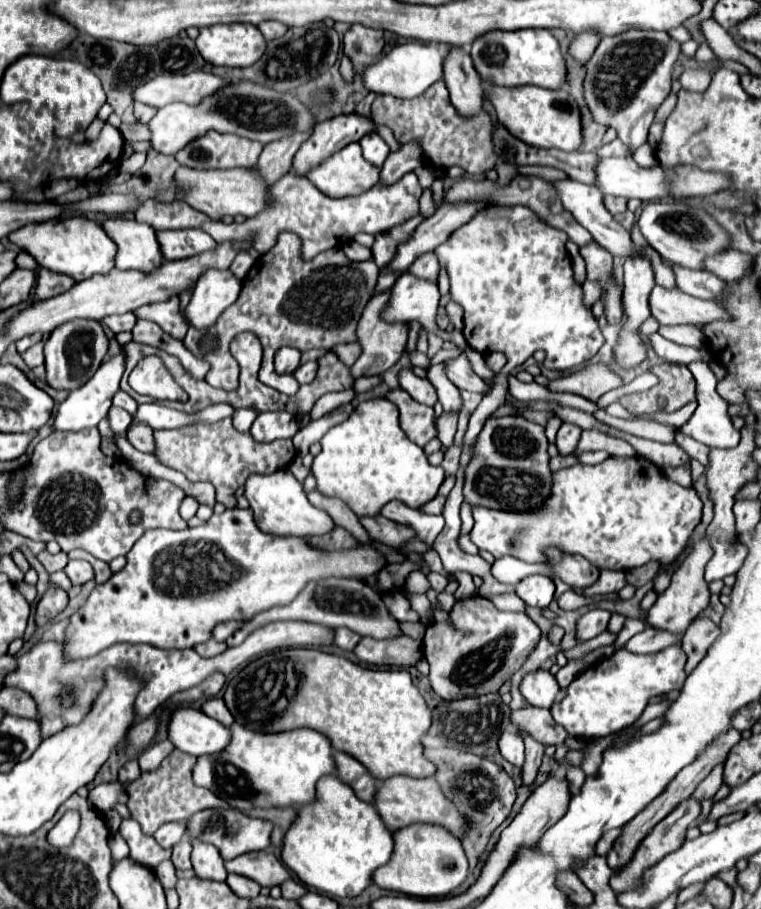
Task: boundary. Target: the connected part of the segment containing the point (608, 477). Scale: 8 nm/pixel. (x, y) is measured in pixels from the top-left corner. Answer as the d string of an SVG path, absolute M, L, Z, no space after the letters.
M608 457L598 465L572 465L560 471L554 471L550 497L542 507L532 511L496 511L486 507L472 507L474 527L470 531L472 543L478 549L490 551L494 557L512 555L526 563L548 563L546 549L556 547L562 553L582 555L598 569L626 571L650 561L660 561L662 565L674 561L696 525L702 517L703 503L694 489L684 489L678 483L672 483L664 477L652 461L644 457Z

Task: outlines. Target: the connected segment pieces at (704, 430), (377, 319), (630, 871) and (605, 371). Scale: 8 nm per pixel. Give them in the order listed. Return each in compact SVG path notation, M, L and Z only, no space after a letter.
M690 363L688 369L692 371L694 379L698 383L698 389L696 389L696 393L698 393L698 407L696 407L694 415L690 417L690 421L682 427L682 431L686 435L694 437L696 441L708 445L708 447L734 447L734 445L738 445L740 431L734 429L734 425L732 425L730 417L728 417L726 401L722 401L722 397L718 397L718 393L716 393L716 383L718 381L716 381L714 373L710 371L708 363Z
M390 289L384 293L376 293L370 303L366 305L362 319L358 323L358 343L362 345L362 355L360 359L350 367L354 377L364 377L364 375L380 375L386 369L390 369L392 365L398 363L398 359L402 357L404 349L406 349L406 341L408 341L408 329L410 325L390 325L388 321L382 321L382 305L386 305L386 297L390 297Z
M686 799L682 801L666 819L662 819L650 835L646 835L646 839L638 845L632 861L628 865L624 865L622 869L618 869L618 873L614 873L610 877L610 887L614 889L614 893L624 893L624 889L630 889L630 885L638 885L638 877L642 877L642 873L650 867L654 867L658 861L662 861L668 853L676 851L682 847L684 839L686 839L686 829L690 827L690 823L700 815L700 803L694 799Z
M590 365L580 373L572 373L568 377L558 377L548 381L550 391L568 391L576 395L584 395L590 401L596 401L606 391L620 387L620 377L608 365Z

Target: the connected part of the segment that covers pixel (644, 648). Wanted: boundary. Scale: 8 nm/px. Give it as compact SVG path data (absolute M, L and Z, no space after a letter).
M646 627L642 633L634 635L624 649L632 651L632 653L656 653L656 651L662 651L670 645L678 645L678 635L674 633L666 633L666 631L660 631L660 629L654 629L654 627Z

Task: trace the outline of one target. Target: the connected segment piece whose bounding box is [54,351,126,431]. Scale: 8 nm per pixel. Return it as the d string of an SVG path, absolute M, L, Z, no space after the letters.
M122 351L116 357L112 357L110 361L102 363L98 373L94 377L90 377L90 381L86 381L86 385L70 391L68 399L58 407L58 417L54 419L54 427L58 431L82 431L88 427L96 427L106 417L106 413L112 405L112 397L118 391L124 369L126 369L126 353L122 353Z

